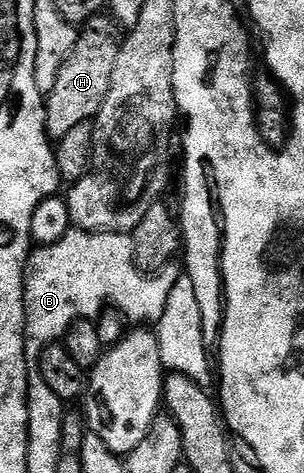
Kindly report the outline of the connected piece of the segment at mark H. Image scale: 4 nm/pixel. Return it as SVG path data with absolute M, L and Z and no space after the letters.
M98 16L84 23L77 35L77 43L59 68L55 88L44 99L45 132L50 139L60 140L75 128L75 124L83 124L96 119L101 111L103 100L107 100L107 92L111 88L111 72L115 72L115 60L119 49L119 38L113 35L115 26L108 17Z

